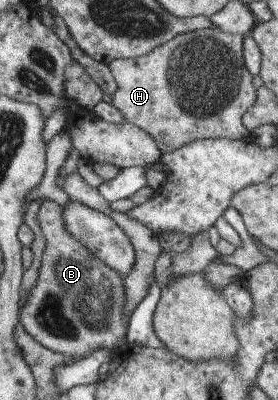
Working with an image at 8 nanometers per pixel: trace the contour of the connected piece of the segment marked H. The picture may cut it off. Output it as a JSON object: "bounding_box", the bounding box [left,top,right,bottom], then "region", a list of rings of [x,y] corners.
{"bounding_box":[109,28,257,154],"region":[[[204,28],[193,32],[179,35],[173,40],[158,46],[155,51],[151,51],[148,55],[136,59],[117,59],[109,63],[110,69],[116,78],[118,89],[112,97],[111,105],[117,108],[123,115],[126,122],[130,122],[145,129],[156,141],[158,147],[163,154],[176,151],[186,144],[206,139],[206,138],[228,138],[231,140],[241,140],[242,138],[250,138],[252,133],[245,126],[245,115],[250,108],[257,103],[257,89],[254,85],[253,73],[249,72],[245,62],[245,36],[240,34],[229,34],[218,28]]]}

